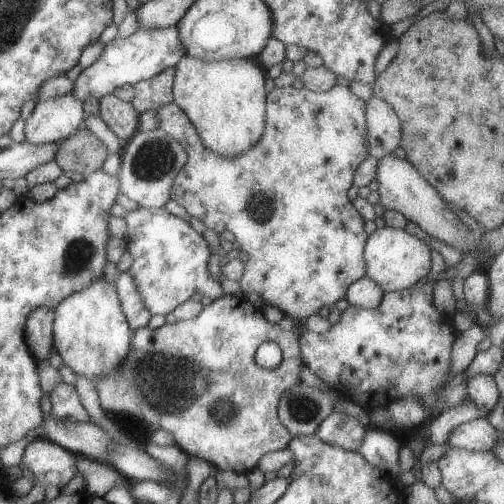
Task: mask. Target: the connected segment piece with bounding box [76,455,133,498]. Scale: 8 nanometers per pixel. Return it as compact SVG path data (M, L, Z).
M76 455L76 472L79 472L84 478L85 490L100 498L106 496L107 492L120 484L124 484L128 492L132 490L133 482L125 478L120 471L94 459Z

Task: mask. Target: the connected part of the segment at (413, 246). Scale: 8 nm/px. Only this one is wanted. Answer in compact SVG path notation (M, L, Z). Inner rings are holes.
M385 226L377 228L368 236L364 249L366 261L366 276L374 280L386 293L399 291L414 286L432 270L430 268L430 246L416 236L406 232L406 229L397 229Z

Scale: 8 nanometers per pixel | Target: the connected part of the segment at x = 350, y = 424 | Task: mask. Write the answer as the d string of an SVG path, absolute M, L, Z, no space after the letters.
M333 412L318 427L322 442L350 451L359 451L367 433L367 425L346 412Z

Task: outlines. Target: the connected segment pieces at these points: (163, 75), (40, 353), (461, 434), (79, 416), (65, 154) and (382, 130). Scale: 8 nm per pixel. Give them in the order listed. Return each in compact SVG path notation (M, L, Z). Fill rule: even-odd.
M168 68L148 80L140 80L133 85L135 90L132 104L139 113L146 110L158 110L161 106L172 103L173 80L175 79L176 68Z
M38 307L28 317L26 322L26 346L32 351L37 362L48 362L51 349L54 347L55 310L48 307Z
M488 416L462 423L450 432L449 446L470 451L491 452L503 435L490 424Z
M62 381L54 388L54 392L50 394L49 398L53 406L53 415L58 420L77 423L90 422L90 416L80 402L76 387Z
M83 125L72 136L62 141L55 161L64 174L80 172L86 177L102 169L106 158L106 145Z
M372 96L366 105L366 118L370 157L388 156L401 146L401 122L390 103Z

